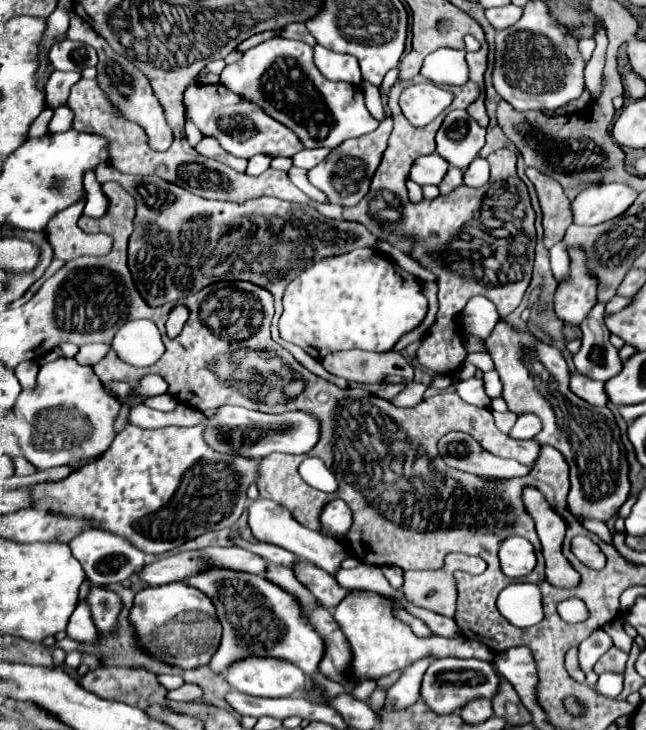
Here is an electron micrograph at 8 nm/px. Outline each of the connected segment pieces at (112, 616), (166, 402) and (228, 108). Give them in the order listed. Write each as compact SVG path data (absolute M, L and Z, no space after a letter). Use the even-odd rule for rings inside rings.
M91 584L85 600L91 608L91 618L99 634L113 634L119 626L119 612L123 608L119 594L105 586Z
M164 393L159 394L159 396L151 396L151 398L147 398L143 404L151 406L151 408L155 408L155 410L163 410L163 412L167 412L167 410L173 410L173 408L177 406L177 400L171 396L171 394Z
M189 84L183 92L185 120L193 122L203 136L215 138L221 148L239 158L251 158L255 154L275 156L293 156L303 150L303 144L297 136L277 120L269 118L261 108L247 102L245 98L229 92L223 84Z

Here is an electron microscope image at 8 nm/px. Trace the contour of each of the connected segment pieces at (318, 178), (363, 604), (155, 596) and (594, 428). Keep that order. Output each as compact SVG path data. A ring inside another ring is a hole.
M391 70L385 78L383 78L383 84L379 86L379 92L381 92L381 100L383 100L383 110L387 112L385 114L385 120L381 120L379 128L367 136L359 136L359 138L351 138L351 140L345 140L341 146L333 148L331 154L327 156L327 160L323 160L321 164L317 164L315 168L311 168L307 172L307 178L309 182L319 188L329 204L337 204L337 206L343 206L343 208L351 208L351 206L357 206L363 196L369 192L369 182L371 182L371 176L373 172L377 170L379 166L379 160L381 160L381 154L387 146L387 138L391 134L391 128L393 128L393 120L391 120L391 112L387 110L387 92L391 90L391 86L397 82L397 70Z
M353 592L349 594L333 612L335 622L341 632L347 636L351 646L351 680L377 680L395 670L405 670L413 662L421 658L439 658L443 654L443 640L439 636L419 638L411 632L411 628L399 622L391 614L391 602L375 592Z
M183 582L149 586L141 590L135 596L135 604L131 608L131 622L145 650L181 668L197 668L209 664L209 658L217 650L221 638L221 624L215 616L213 602L197 588ZM163 634L169 636L169 640L165 640Z
M499 320L485 340L485 348L503 382L503 400L509 410L515 414L533 412L543 426L535 440L555 446L567 458L571 466L569 512L609 522L629 496L629 462L625 446L621 450L621 434L613 412L607 406L597 408L577 398L569 390L569 368L563 352L539 340L533 332L517 330Z

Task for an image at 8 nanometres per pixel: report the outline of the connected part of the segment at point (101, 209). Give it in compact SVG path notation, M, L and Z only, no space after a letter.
M93 172L85 174L85 186L87 186L87 204L83 214L91 218L101 218L107 212L107 198L101 192L101 184L95 180Z

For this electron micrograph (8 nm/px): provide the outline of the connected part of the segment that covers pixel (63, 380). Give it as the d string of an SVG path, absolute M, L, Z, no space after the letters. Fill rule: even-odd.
M59 358L53 362L47 362L39 368L37 376L37 388L35 390L23 390L17 398L17 404L11 412L11 418L21 420L21 452L23 456L37 468L47 470L51 466L61 464L75 464L81 460L95 458L107 450L107 446L113 442L113 422L119 414L121 402L111 398L105 390L101 380L95 376L95 372L89 366L77 364L73 358Z

